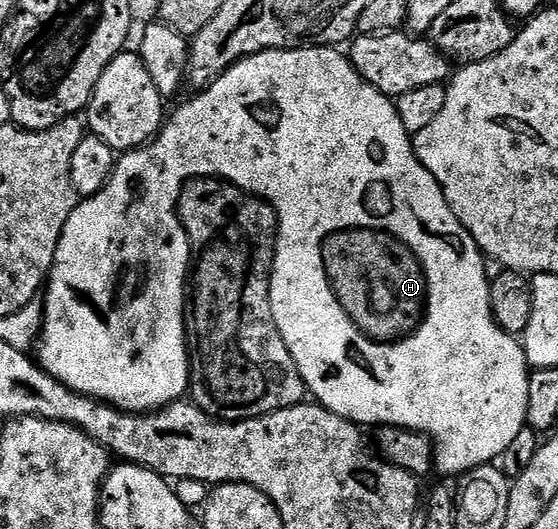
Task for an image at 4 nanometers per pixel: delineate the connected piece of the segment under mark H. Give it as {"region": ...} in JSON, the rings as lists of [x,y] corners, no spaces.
{"region":[[[299,47],[298,49],[290,49],[289,51],[263,51],[257,55],[239,59],[233,67],[226,69],[226,73],[219,75],[209,87],[203,88],[199,93],[196,93],[196,96],[194,96],[189,103],[182,104],[173,115],[171,112],[170,118],[165,122],[164,126],[161,127],[159,135],[157,135],[151,143],[145,143],[144,146],[137,147],[135,151],[123,152],[123,154],[117,158],[116,168],[112,170],[112,176],[108,178],[107,185],[104,186],[98,194],[81,198],[76,204],[74,213],[70,213],[70,221],[66,221],[66,229],[62,229],[62,237],[58,241],[56,264],[52,267],[51,275],[48,276],[46,294],[42,299],[42,330],[38,340],[38,351],[40,347],[38,362],[45,371],[50,372],[58,381],[62,381],[67,387],[79,393],[79,395],[88,395],[91,399],[98,399],[101,403],[108,403],[112,407],[119,407],[122,411],[147,413],[150,411],[158,411],[161,407],[169,407],[171,403],[181,402],[190,391],[190,331],[186,326],[184,287],[180,283],[160,282],[164,279],[164,270],[172,271],[175,267],[186,266],[187,263],[189,266],[190,251],[187,246],[164,247],[164,223],[175,224],[177,222],[178,208],[180,206],[180,191],[189,179],[193,177],[223,179],[225,183],[232,183],[235,187],[241,187],[243,191],[247,191],[250,195],[257,195],[260,199],[268,200],[276,211],[278,230],[276,232],[276,256],[274,257],[274,265],[272,266],[272,306],[274,308],[274,321],[280,324],[282,341],[286,341],[286,349],[290,349],[290,353],[298,365],[298,373],[302,373],[305,388],[310,392],[311,398],[327,411],[332,411],[336,415],[341,415],[343,419],[349,419],[351,423],[357,425],[372,423],[371,425],[405,427],[411,431],[421,431],[423,435],[431,439],[433,447],[436,448],[435,470],[437,472],[441,471],[444,475],[461,474],[460,476],[463,476],[465,473],[473,471],[476,467],[482,467],[491,464],[493,461],[499,460],[501,456],[503,456],[504,450],[510,445],[510,441],[514,441],[514,437],[518,437],[520,430],[527,424],[530,366],[527,358],[524,356],[524,345],[517,336],[510,334],[508,331],[503,331],[503,329],[497,325],[496,319],[492,315],[492,306],[490,305],[490,289],[492,288],[490,274],[488,275],[487,269],[484,268],[486,256],[484,252],[480,250],[480,246],[474,241],[474,237],[470,237],[470,233],[460,224],[458,217],[454,217],[454,213],[450,209],[450,205],[446,201],[446,197],[442,193],[442,189],[438,185],[436,178],[424,168],[422,161],[418,161],[416,150],[412,148],[413,136],[408,134],[406,125],[402,125],[402,117],[398,117],[398,109],[396,108],[395,102],[393,102],[389,96],[383,95],[378,89],[374,89],[374,85],[370,85],[366,82],[365,79],[356,72],[356,68],[352,65],[351,58],[349,58],[345,52],[343,55],[340,51],[343,50],[337,49],[336,47]]]}

